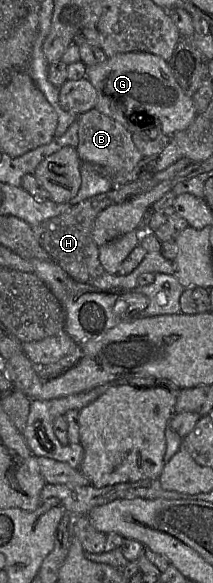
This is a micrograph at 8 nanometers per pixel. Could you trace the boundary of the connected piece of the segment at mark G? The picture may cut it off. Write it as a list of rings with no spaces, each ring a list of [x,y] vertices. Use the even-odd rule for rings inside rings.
[[[141,51],[118,53],[108,57],[105,61],[87,66],[86,76],[97,92],[97,103],[95,108],[101,113],[113,118],[129,129],[131,112],[144,113],[145,118],[151,114],[156,122],[157,135],[162,133],[172,137],[175,132],[186,129],[197,117],[193,103],[193,96],[184,91],[176,81],[167,60],[162,57]]]

